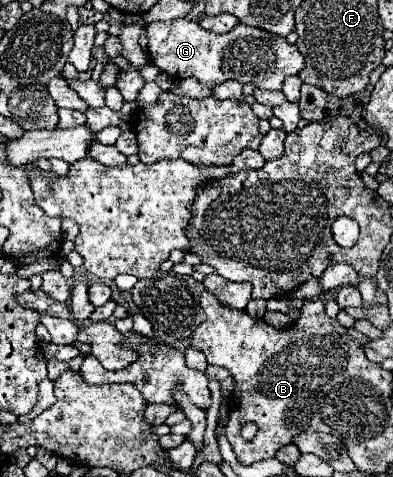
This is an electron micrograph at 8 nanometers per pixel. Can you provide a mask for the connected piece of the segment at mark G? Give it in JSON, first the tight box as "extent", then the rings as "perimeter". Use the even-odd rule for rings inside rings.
{"extent":[146,18,304,90],"perimeter":[[[176,18],[148,24],[146,34],[148,56],[156,68],[172,78],[194,76],[210,88],[224,80],[238,80],[264,90],[280,90],[284,78],[298,74],[304,66],[304,56],[286,38],[246,24],[236,24],[228,34],[216,34],[200,28],[198,20]]]}

